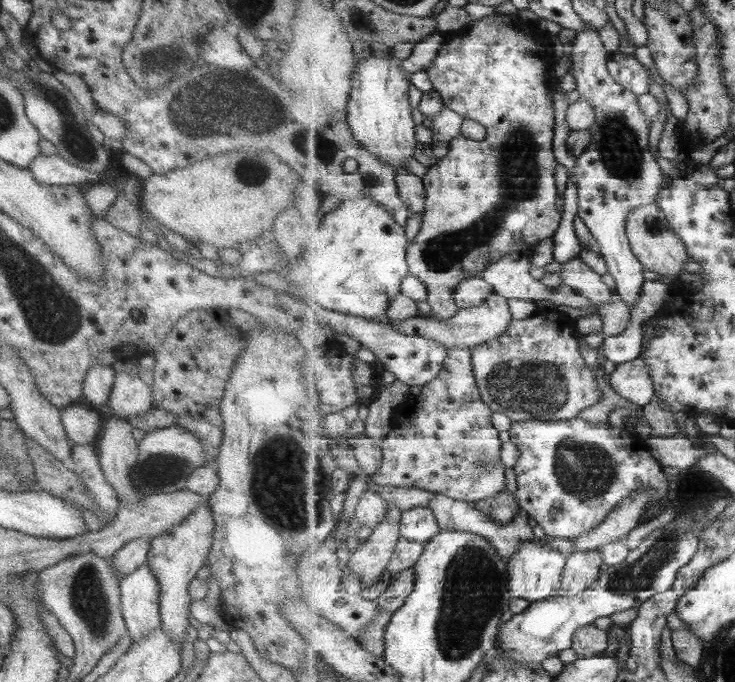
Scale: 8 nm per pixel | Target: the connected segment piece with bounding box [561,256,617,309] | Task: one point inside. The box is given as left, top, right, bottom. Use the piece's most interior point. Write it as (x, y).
(577, 274)

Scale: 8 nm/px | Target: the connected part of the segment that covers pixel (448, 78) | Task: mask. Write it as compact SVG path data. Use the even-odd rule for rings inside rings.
M498 14L482 18L472 24L466 31L448 34L448 40L444 44L440 55L428 68L424 70L430 73L430 79L434 82L435 89L442 94L442 100L445 100L445 106L460 113L465 118L470 118L480 122L488 130L488 135L483 141L467 139L463 136L454 139L451 142L452 150L446 158L441 159L437 166L432 166L425 178L425 185L428 192L428 208L424 216L424 226L416 242L409 247L409 266L411 274L420 278L427 286L430 294L429 304L432 306L430 318L438 321L450 321L458 314L460 306L456 303L456 292L462 282L476 276L482 277L486 270L489 270L494 264L501 262L506 256L514 252L527 253L532 256L534 249L542 240L553 238L562 224L562 212L558 210L558 184L556 184L556 168L558 168L558 159L555 153L556 129L558 126L558 114L554 108L554 98L550 100L548 86L544 82L546 72L548 72L548 56L550 44L548 44L548 35L544 34L539 25L530 26L530 32L518 32L518 22L514 22L516 15Z

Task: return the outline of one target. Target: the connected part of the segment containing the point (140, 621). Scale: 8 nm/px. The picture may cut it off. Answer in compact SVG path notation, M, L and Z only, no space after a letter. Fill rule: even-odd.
M144 565L133 570L120 580L119 589L121 592L121 613L125 620L126 630L134 641L146 637L152 629L160 627L160 585L156 576L150 570L150 565Z

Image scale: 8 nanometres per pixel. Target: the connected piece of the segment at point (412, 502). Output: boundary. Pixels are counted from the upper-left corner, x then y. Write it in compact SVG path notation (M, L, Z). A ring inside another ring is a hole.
M374 478L368 480L368 489L378 491L388 500L389 505L396 503L402 511L406 512L418 507L430 507L434 493L429 490L414 487L380 486Z

